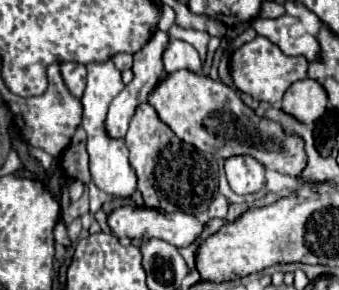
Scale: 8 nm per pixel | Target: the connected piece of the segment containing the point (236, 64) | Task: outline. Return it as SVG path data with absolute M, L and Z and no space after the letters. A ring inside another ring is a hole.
M256 36L252 42L248 42L242 48L232 52L230 70L232 70L232 80L234 80L238 90L250 94L256 100L264 100L264 102L270 102L270 104L280 104L284 92L294 82L306 78L308 60L304 56L286 56L268 38Z

